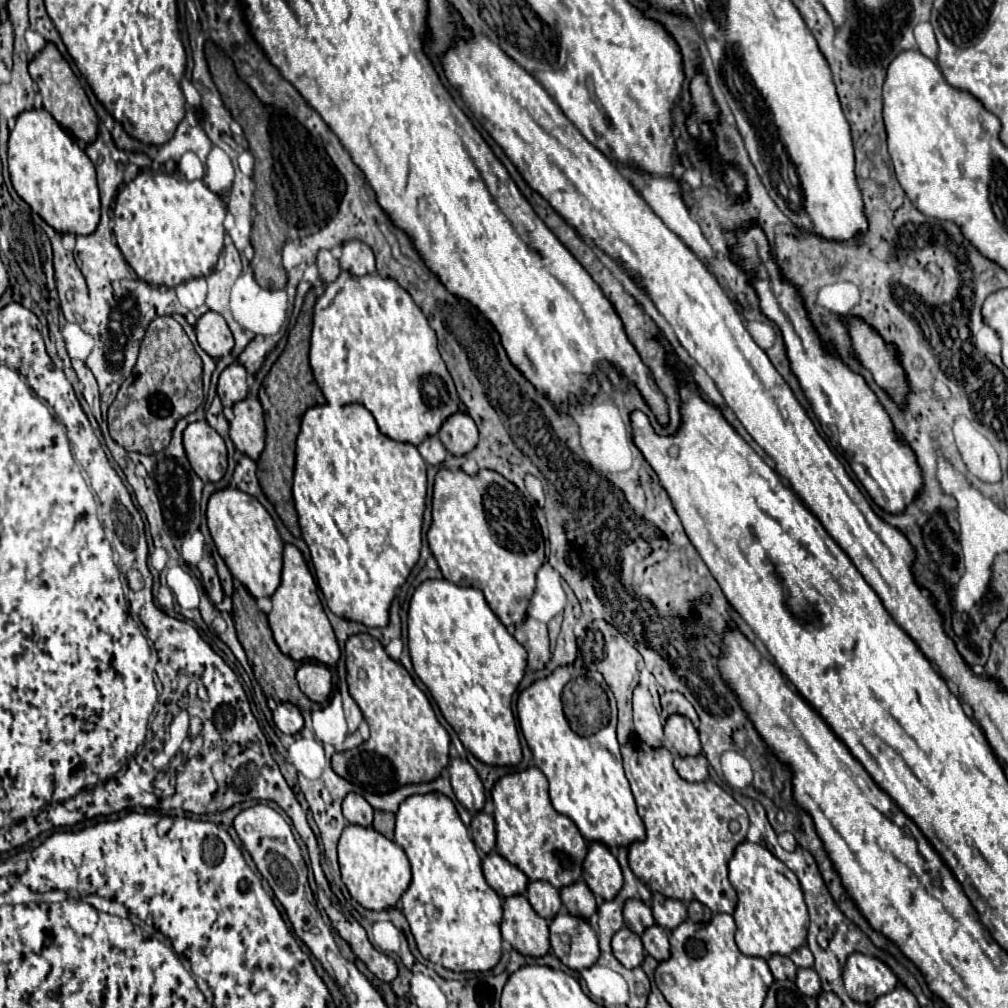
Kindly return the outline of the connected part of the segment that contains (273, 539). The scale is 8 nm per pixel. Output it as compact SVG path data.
M237 488L215 492L207 504L207 526L231 574L243 582L253 598L271 596L279 588L283 568L283 540L269 512L253 496Z

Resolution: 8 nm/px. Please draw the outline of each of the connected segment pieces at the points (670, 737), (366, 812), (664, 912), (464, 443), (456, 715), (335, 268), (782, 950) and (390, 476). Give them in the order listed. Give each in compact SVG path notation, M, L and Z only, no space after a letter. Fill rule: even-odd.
M673 714L665 724L663 746L675 756L697 756L701 752L699 734L689 718Z
M347 794L347 798L343 800L343 816L357 826L365 826L371 828L373 824L373 808L367 804L367 800L359 794Z
M653 894L651 910L653 910L655 922L667 932L675 930L681 922L687 920L687 906L679 900L667 898L663 894Z
M457 412L441 426L439 438L453 456L463 456L477 446L479 432L469 414Z
M427 580L415 590L411 598L407 628L409 654L415 674L429 688L441 714L453 726L465 750L491 766L517 766L521 762L521 744L511 702L519 682L525 676L527 652L507 632L499 618L495 618L483 598L483 592L475 588L459 588L447 580Z
M321 250L319 256L317 256L317 268L319 268L319 274L321 274L321 280L325 284L333 282L339 274L341 274L341 266L337 262L337 258L329 252L329 250Z
M743 842L735 848L729 862L729 880L737 890L737 908L733 912L737 934L735 942L739 950L747 956L759 956L769 960L773 954L789 956L793 950L805 944L809 914L803 900L803 890L799 890L799 880L777 856L767 848L753 842Z
M347 404L347 406L313 406L307 410L301 422L301 432L297 436L297 462L295 462L295 480L293 480L293 500L299 514L299 526L303 532L303 540L311 550L311 562L315 568L317 584L325 596L329 610L345 620L361 622L365 626L387 626L389 624L389 608L395 598L399 586L405 584L411 568L419 560L421 552L421 528L423 528L423 512L425 512L425 496L427 496L427 464L419 458L419 450L413 444L403 444L387 438L379 432L375 418L371 412L361 404Z

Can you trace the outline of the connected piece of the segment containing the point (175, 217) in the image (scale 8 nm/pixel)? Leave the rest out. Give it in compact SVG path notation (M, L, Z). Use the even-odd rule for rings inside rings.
M151 170L139 172L135 180L123 184L123 188L117 194L117 202L113 209L113 236L123 252L123 258L127 264L135 270L135 274L145 280L151 286L179 286L191 278L209 276L209 272L215 268L219 254L223 250L223 238L225 238L225 206L221 198L211 192L203 180L189 182L181 172L165 172L155 170L155 176Z

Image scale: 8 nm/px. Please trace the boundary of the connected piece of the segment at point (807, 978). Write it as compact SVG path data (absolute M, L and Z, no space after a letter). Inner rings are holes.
M807 968L807 970L797 970L797 980L795 980L797 988L805 994L805 996L813 996L817 998L821 994L821 982L819 982L819 976L815 974L813 968Z

